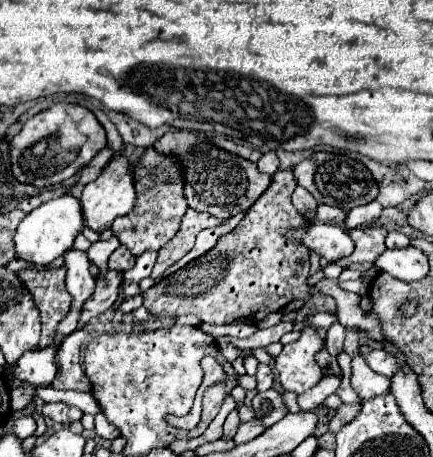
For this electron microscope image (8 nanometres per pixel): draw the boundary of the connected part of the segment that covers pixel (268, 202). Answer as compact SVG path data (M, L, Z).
M278 170L272 176L270 188L246 212L236 230L220 238L208 254L146 290L142 294L144 306L158 318L194 314L208 324L232 324L236 320L258 324L270 312L282 310L292 300L308 304L312 300L306 284L310 250L302 242L288 238L290 230L308 226L308 220L292 206L294 188L296 180L292 170Z

